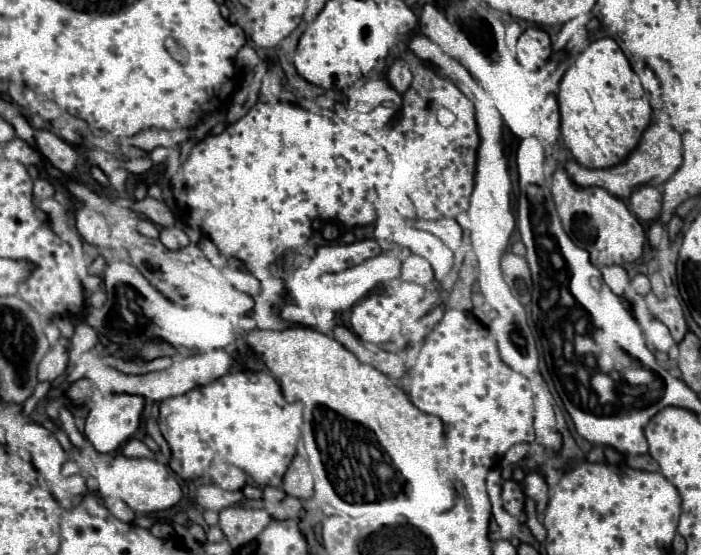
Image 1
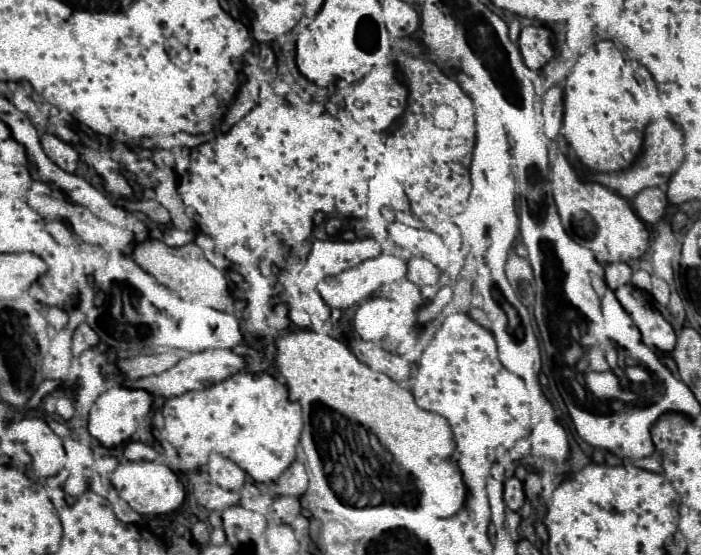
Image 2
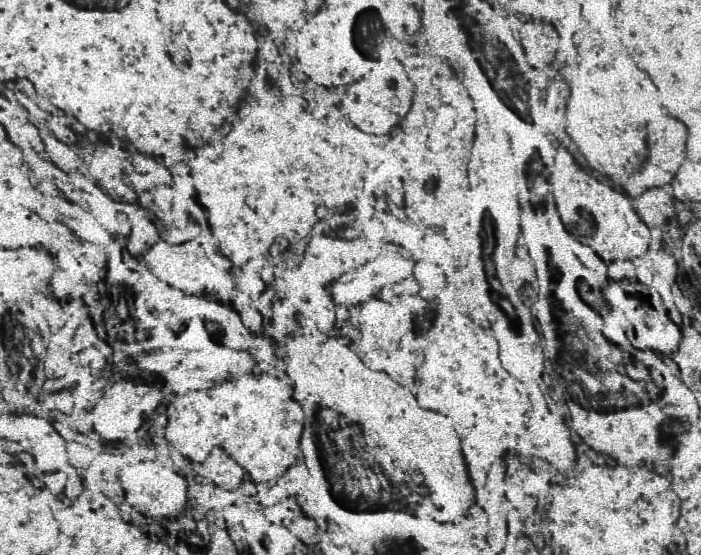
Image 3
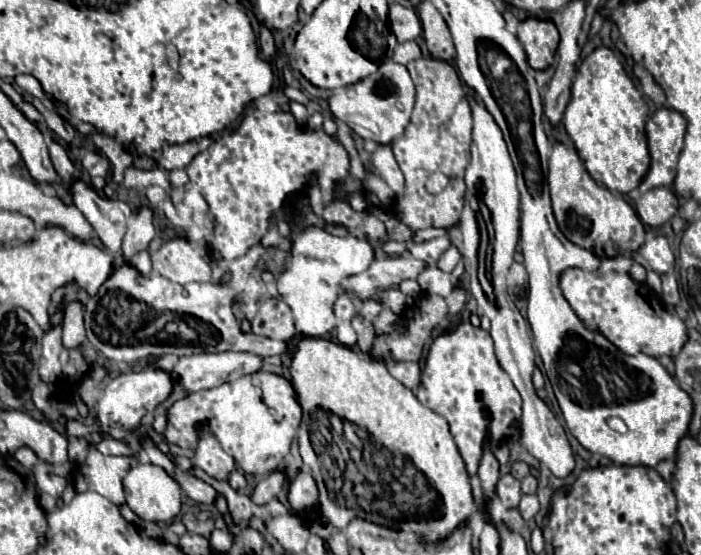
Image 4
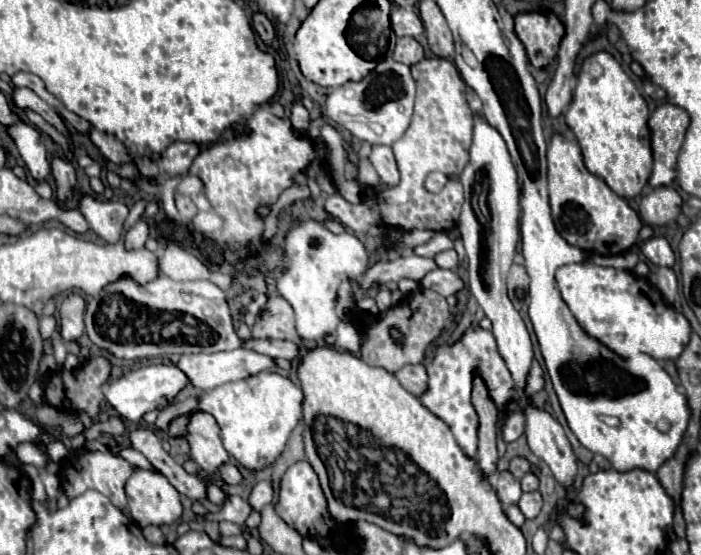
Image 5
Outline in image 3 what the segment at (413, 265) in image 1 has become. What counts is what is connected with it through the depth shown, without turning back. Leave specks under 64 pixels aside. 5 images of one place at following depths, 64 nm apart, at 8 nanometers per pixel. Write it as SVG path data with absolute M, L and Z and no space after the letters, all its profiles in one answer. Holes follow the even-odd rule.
M416 262L414 270L412 270L412 278L422 288L430 288L430 290L438 290L438 288L448 284L442 270L438 266L434 266L434 264L428 264L428 262Z

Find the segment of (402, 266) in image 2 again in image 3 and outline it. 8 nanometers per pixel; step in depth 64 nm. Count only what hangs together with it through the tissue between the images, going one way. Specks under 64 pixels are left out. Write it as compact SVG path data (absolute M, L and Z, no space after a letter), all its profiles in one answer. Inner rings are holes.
M380 254L376 260L358 268L356 272L346 272L332 286L332 298L336 304L354 306L374 298L384 286L402 282L412 276L414 262L404 260L396 254Z

